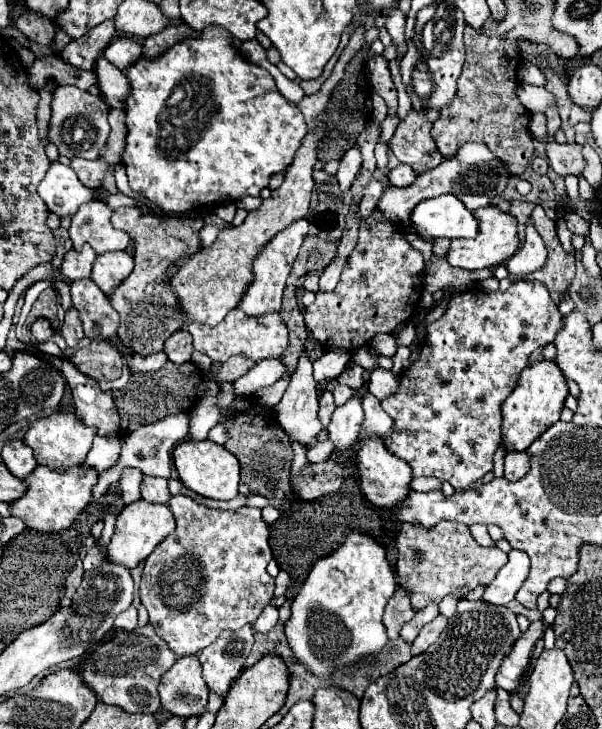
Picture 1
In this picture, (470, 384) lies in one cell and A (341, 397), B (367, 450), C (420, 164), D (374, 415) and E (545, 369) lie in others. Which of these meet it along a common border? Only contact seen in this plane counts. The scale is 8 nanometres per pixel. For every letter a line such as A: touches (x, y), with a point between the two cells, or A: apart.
A: apart
B: touches (398, 458)
C: apart
D: touches (388, 416)
E: touches (504, 400)

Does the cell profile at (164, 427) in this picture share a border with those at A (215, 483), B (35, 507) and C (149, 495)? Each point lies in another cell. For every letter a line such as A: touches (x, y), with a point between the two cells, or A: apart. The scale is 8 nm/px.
A: touches (174, 449)
B: touches (92, 488)
C: touches (157, 476)

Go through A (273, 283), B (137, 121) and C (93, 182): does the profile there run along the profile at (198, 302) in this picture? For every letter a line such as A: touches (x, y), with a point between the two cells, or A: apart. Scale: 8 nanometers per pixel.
A: touches (259, 252)
B: touches (296, 151)
C: apart

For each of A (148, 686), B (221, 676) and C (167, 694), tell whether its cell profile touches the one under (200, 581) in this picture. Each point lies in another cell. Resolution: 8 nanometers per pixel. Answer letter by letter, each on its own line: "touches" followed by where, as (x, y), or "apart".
A: touches (163, 640)
B: touches (220, 633)
C: touches (186, 655)

